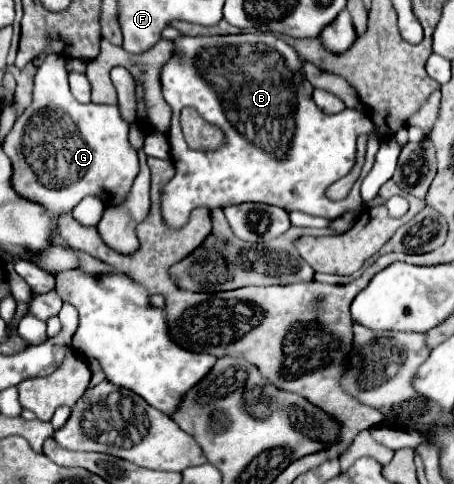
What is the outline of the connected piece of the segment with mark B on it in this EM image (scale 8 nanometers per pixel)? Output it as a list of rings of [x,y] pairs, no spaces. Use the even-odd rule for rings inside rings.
[[[244,32],[244,34],[236,34],[236,36],[180,36],[174,40],[176,42],[176,54],[172,56],[172,60],[162,68],[162,74],[160,74],[160,80],[162,80],[162,92],[164,92],[164,98],[166,102],[170,104],[172,108],[172,126],[170,126],[170,132],[168,132],[168,140],[170,140],[170,146],[172,146],[172,162],[176,166],[176,176],[160,190],[160,200],[162,200],[162,220],[168,228],[172,230],[178,230],[182,228],[186,222],[188,222],[188,216],[194,208],[198,206],[208,206],[210,210],[212,208],[224,208],[224,206],[230,206],[230,204],[242,204],[242,202],[264,202],[264,204],[272,204],[272,206],[280,206],[280,208],[286,208],[288,212],[292,210],[300,210],[300,212],[306,212],[306,214],[312,214],[312,216],[324,216],[324,218],[340,218],[342,214],[346,212],[356,212],[362,208],[362,198],[360,198],[360,184],[362,180],[358,180],[354,184],[354,190],[344,198],[344,200],[338,200],[338,202],[332,202],[326,198],[326,188],[340,180],[342,176],[346,176],[352,166],[354,166],[354,154],[356,154],[356,138],[360,134],[372,134],[374,130],[374,124],[370,120],[368,114],[360,112],[360,110],[344,110],[342,116],[330,116],[330,114],[324,114],[320,112],[320,108],[316,108],[314,100],[312,100],[312,84],[310,84],[310,90],[308,90],[308,82],[304,80],[304,72],[302,72],[302,64],[304,60],[300,60],[300,56],[296,56],[296,50],[292,46],[288,46],[282,38],[276,38],[272,34],[250,34],[250,32]],[[184,106],[192,106],[198,110],[198,114],[208,122],[208,124],[214,124],[218,126],[224,136],[226,136],[226,142],[218,148],[218,150],[212,150],[212,152],[198,152],[198,150],[190,150],[186,146],[186,140],[180,132],[180,124],[178,124],[178,118],[180,118],[180,110]]]

